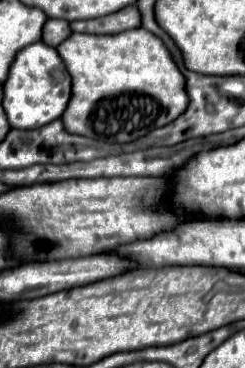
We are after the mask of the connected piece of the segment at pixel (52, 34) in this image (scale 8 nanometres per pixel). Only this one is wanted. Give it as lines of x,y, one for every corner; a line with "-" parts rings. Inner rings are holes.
49,19
43,27
43,43
51,47
61,45
69,35
71,35
71,27
69,21
65,19

